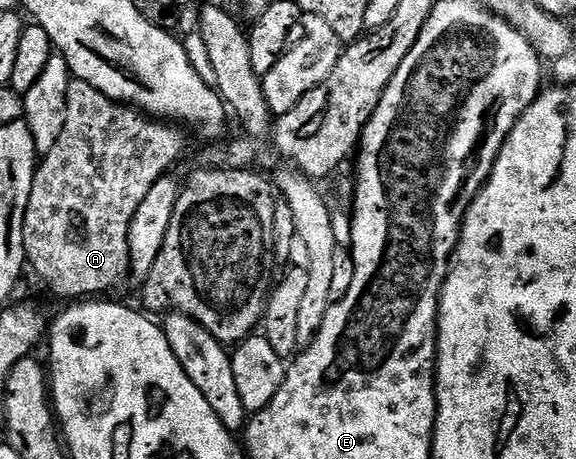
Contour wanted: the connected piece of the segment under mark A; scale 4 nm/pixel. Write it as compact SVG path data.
M70 81L67 88L67 120L63 124L63 132L59 135L59 140L51 152L47 152L40 159L37 171L33 174L33 183L31 184L31 196L27 204L25 213L25 223L23 224L23 244L25 245L25 256L28 269L37 273L37 278L53 294L58 294L65 300L85 300L90 296L105 296L112 286L117 286L124 280L125 274L130 273L129 264L129 229L131 220L143 204L143 196L151 192L151 188L158 180L166 177L169 170L181 158L181 138L164 121L154 120L122 103L114 102L103 92L91 88L91 84L86 82Z

